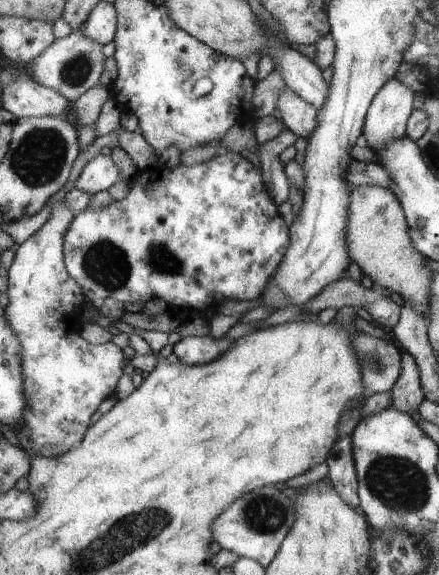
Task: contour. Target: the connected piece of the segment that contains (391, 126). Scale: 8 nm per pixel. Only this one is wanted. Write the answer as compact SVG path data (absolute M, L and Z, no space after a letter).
M395 76L377 92L368 110L362 144L373 151L397 138L405 138L409 116L413 114L414 92Z

